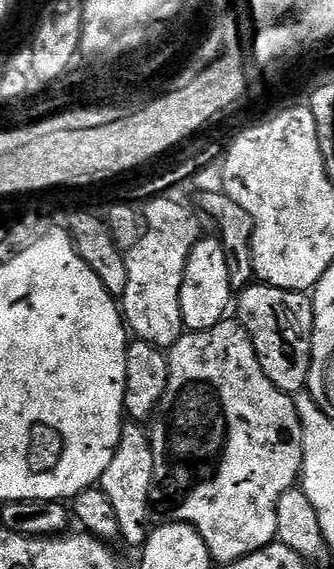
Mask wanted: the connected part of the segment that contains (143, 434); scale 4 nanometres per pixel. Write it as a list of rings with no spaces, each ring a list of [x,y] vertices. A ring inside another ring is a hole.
[[[135,420],[125,421],[118,448],[114,452],[114,460],[110,460],[106,472],[102,472],[98,489],[106,492],[106,500],[114,508],[114,516],[118,516],[120,538],[128,546],[143,547],[150,533],[148,526],[148,510],[152,506],[152,473],[154,472],[154,452],[149,431]]]

